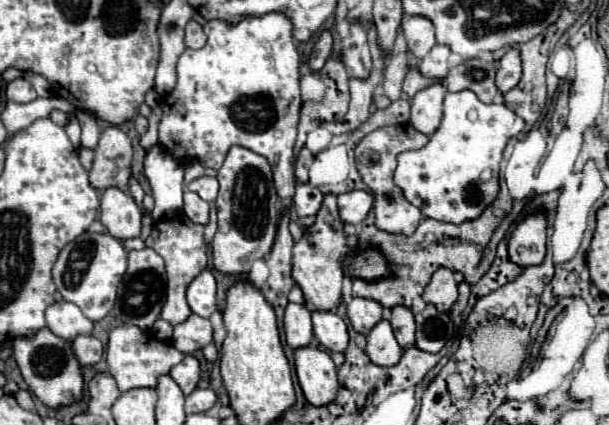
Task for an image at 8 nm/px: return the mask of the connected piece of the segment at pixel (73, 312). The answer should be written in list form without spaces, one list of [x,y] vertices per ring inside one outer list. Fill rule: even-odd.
[[[54,302],[46,310],[46,326],[64,340],[74,340],[80,334],[90,334],[94,322],[88,320],[82,310],[72,302]]]

